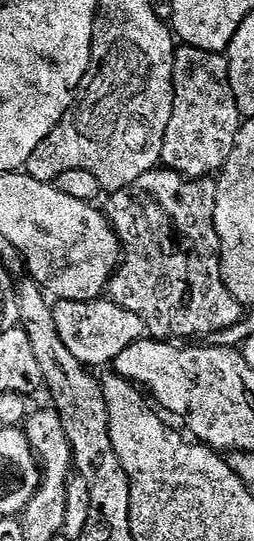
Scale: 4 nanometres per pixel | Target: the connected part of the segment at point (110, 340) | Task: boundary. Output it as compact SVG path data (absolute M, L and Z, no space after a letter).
M103 297L89 303L60 299L54 304L54 309L57 329L65 347L88 369L114 364L118 355L145 335L145 324L137 313L129 313L129 309L121 309L121 305Z

